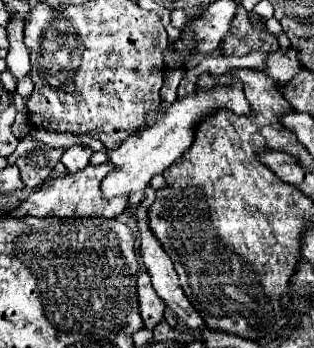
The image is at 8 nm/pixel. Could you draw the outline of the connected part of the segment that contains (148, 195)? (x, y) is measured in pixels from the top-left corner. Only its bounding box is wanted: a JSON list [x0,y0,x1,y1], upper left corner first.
[138,185,204,331]

